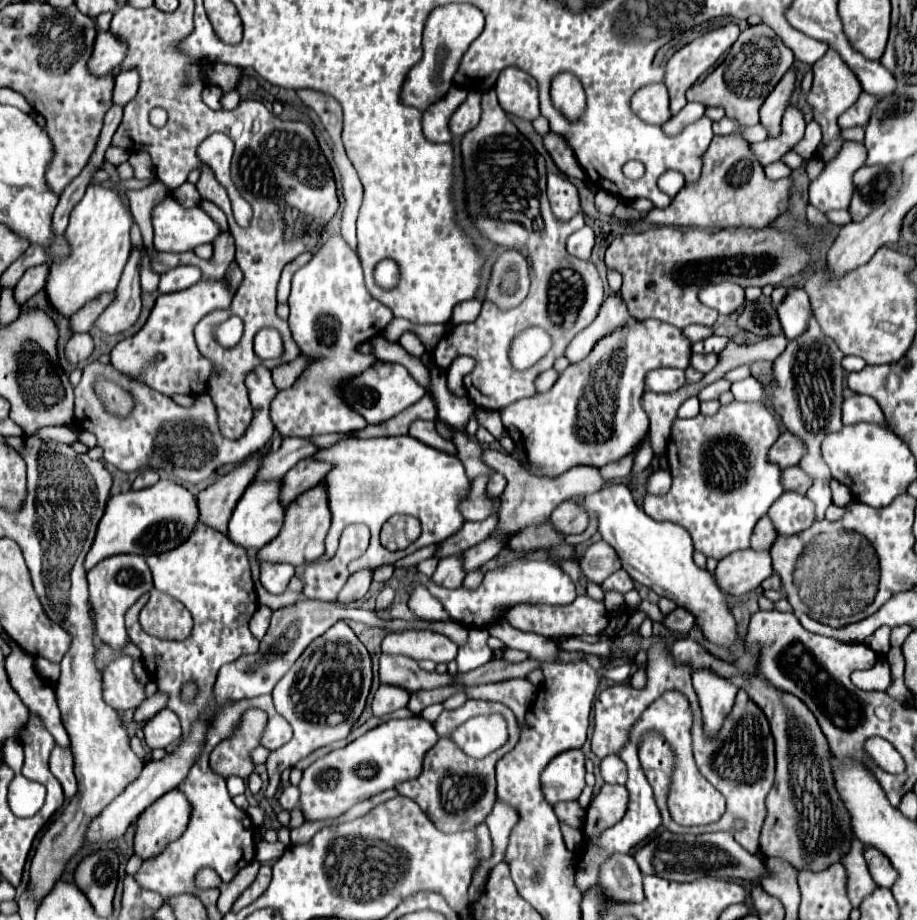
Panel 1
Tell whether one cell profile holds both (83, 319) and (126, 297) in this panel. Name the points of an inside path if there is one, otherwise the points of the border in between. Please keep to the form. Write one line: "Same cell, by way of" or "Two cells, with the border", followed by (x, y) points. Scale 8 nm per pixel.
Two cells, with the border (95, 329), (95, 321), (97, 321), (97, 319), (103, 314), (103, 311), (105, 311), (105, 309), (107, 309), (107, 307), (114, 301), (116, 292)

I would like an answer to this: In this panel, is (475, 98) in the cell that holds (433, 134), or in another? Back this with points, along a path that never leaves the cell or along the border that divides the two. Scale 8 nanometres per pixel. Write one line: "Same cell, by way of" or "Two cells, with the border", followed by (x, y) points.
Two cells, with the border (453, 136), (451, 135), (449, 129), (451, 117), (453, 116), (453, 113), (455, 113), (455, 111), (461, 106), (461, 103), (465, 101), (469, 91)

